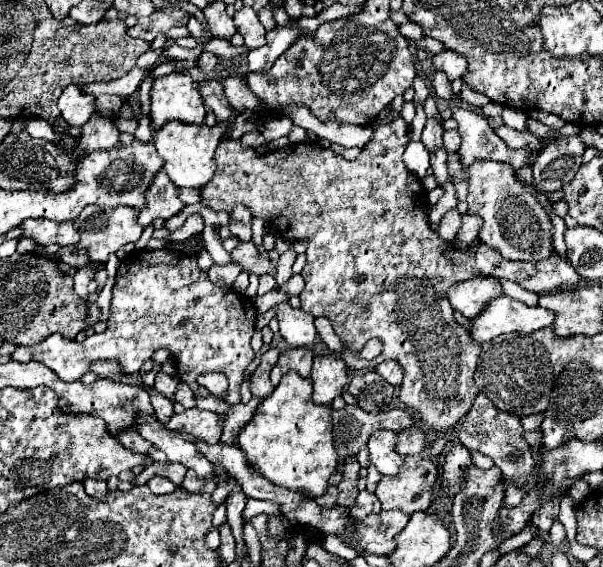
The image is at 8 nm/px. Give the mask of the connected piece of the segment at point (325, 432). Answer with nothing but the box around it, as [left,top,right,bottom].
[237,372,337,496]

